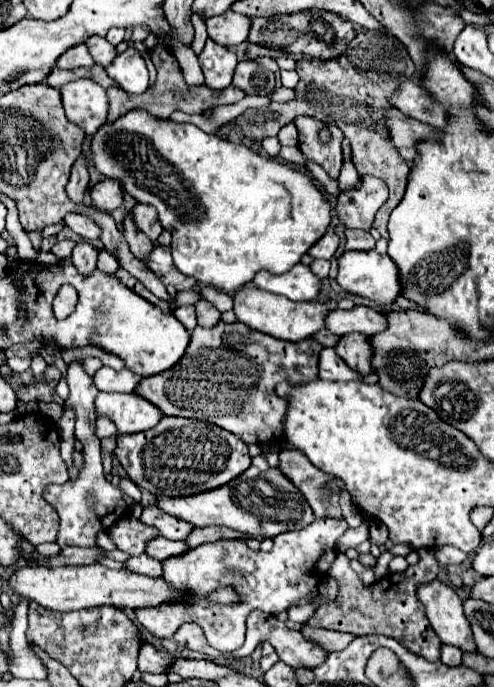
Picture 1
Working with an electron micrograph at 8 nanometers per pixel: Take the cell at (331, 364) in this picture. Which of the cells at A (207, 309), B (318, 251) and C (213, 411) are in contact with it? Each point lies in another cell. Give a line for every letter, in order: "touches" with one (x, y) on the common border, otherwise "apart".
A: apart
B: apart
C: touches (318, 362)

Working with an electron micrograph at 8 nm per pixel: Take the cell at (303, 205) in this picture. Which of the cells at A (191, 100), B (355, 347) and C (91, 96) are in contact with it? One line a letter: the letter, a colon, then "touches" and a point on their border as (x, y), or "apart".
A: touches (140, 111)
B: apart
C: touches (99, 127)

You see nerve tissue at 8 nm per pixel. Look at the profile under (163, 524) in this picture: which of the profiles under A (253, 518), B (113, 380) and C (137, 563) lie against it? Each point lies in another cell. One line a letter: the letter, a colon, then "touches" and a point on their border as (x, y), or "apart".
A: touches (175, 516)
B: apart
C: apart

